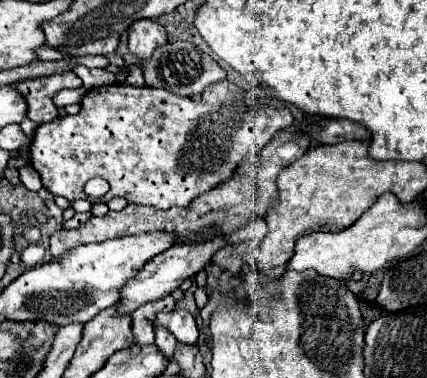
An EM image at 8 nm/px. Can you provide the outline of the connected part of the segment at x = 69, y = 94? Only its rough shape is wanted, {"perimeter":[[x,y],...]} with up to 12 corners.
{"perimeter":[[64,89],[53,99],[58,108],[80,103],[88,90]]}

